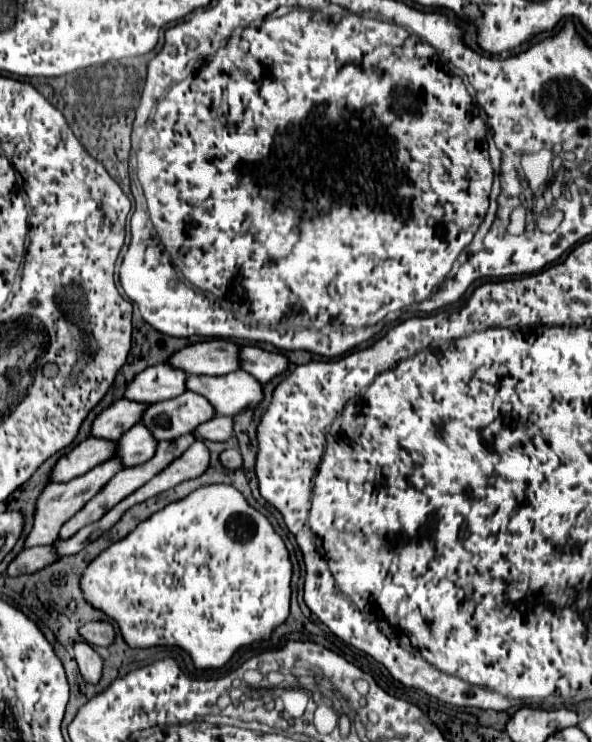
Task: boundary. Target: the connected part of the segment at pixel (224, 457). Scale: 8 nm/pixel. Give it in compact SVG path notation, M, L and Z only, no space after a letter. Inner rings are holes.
M225 449L221 455L219 455L219 461L223 467L227 469L239 469L241 467L241 453L237 449Z

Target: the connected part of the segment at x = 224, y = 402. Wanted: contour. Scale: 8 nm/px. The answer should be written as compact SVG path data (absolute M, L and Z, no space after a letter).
M237 369L227 375L189 375L187 389L203 395L215 409L215 415L237 415L261 403L263 389L249 373Z

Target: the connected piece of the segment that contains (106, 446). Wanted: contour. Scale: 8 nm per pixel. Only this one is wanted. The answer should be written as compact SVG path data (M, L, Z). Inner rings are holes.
M87 437L81 441L77 447L73 447L69 453L57 459L49 473L51 483L67 483L75 479L77 475L85 475L85 471L93 469L97 463L103 463L111 459L115 453L115 443L113 441L103 441L103 439L93 439Z

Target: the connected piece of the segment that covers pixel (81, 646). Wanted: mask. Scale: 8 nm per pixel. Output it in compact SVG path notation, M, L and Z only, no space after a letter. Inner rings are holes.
M77 643L73 649L83 679L87 683L99 683L103 677L103 659L87 643Z

